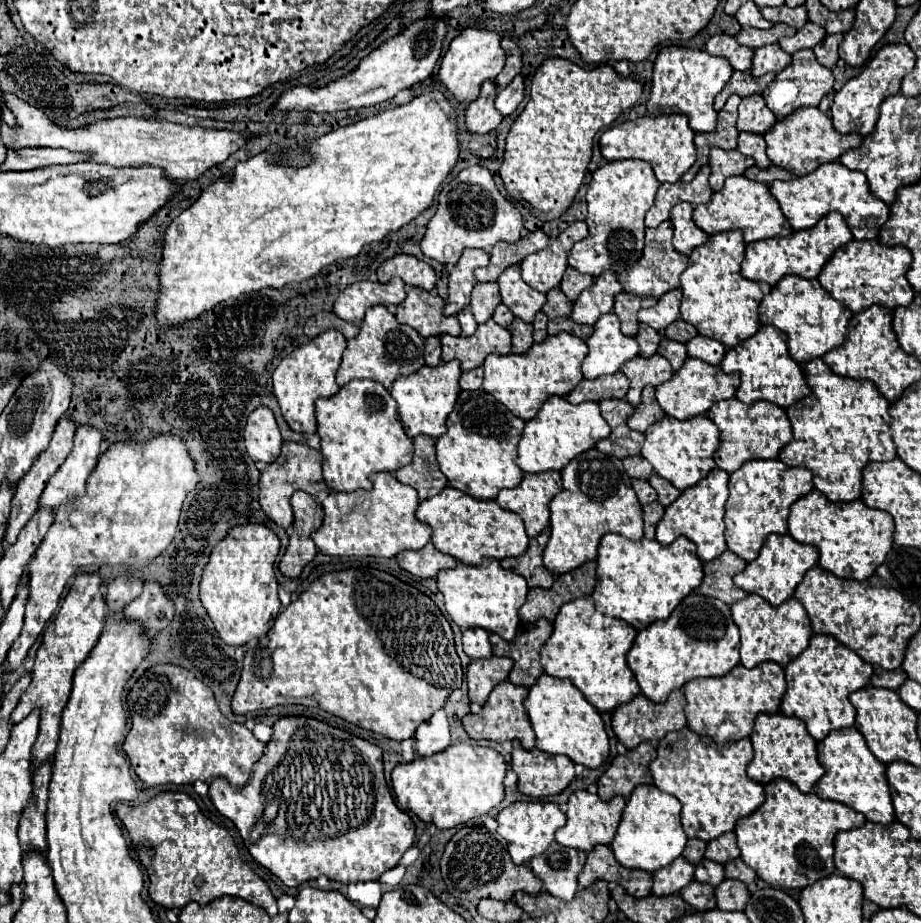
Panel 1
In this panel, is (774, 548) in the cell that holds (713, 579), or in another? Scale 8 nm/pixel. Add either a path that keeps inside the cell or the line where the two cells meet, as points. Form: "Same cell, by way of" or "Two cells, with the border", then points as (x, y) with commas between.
Two cells, with the border (746, 563), (745, 570), (734, 576), (734, 582), (737, 587), (741, 587), (741, 589), (743, 589), (743, 591), (746, 591), (748, 594)

